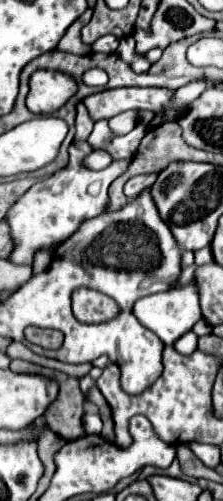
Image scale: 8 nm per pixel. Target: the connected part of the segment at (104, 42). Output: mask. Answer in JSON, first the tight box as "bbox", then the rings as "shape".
{"bbox":[91,34,119,54],"shape":[[[105,34],[105,36],[101,36],[99,40],[95,40],[95,42],[91,44],[93,52],[105,52],[105,54],[115,52],[117,46],[119,46],[119,38],[113,36],[113,34]]]}

